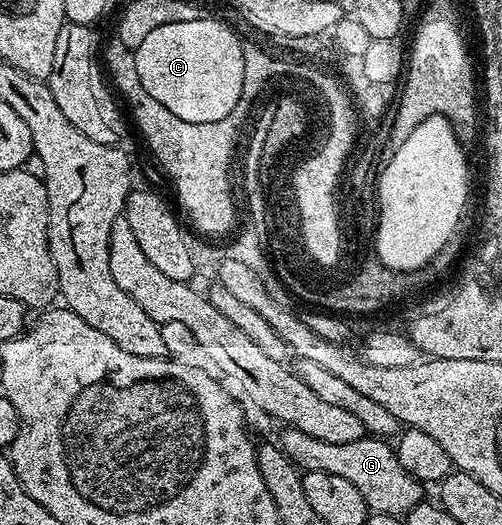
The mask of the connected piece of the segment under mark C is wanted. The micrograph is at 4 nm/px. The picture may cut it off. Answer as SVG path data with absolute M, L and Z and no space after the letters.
M215 18L172 22L151 31L135 50L138 75L151 97L192 123L225 119L243 94L244 44Z

